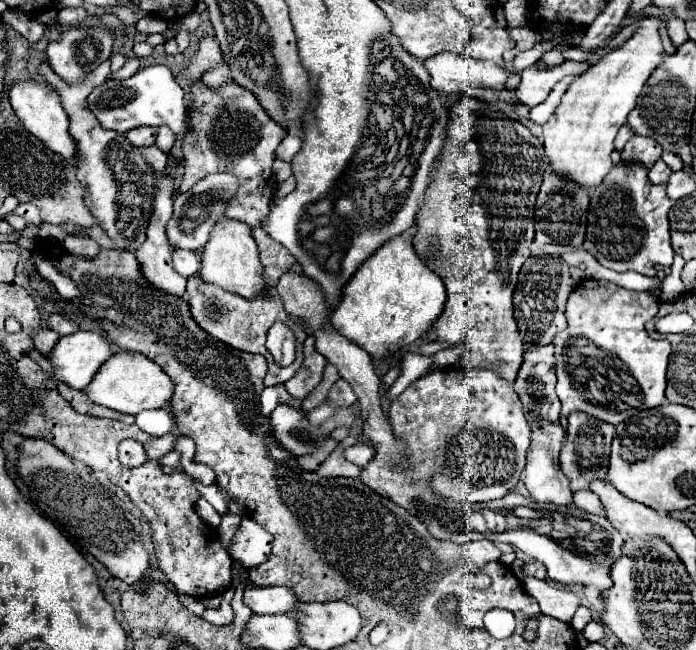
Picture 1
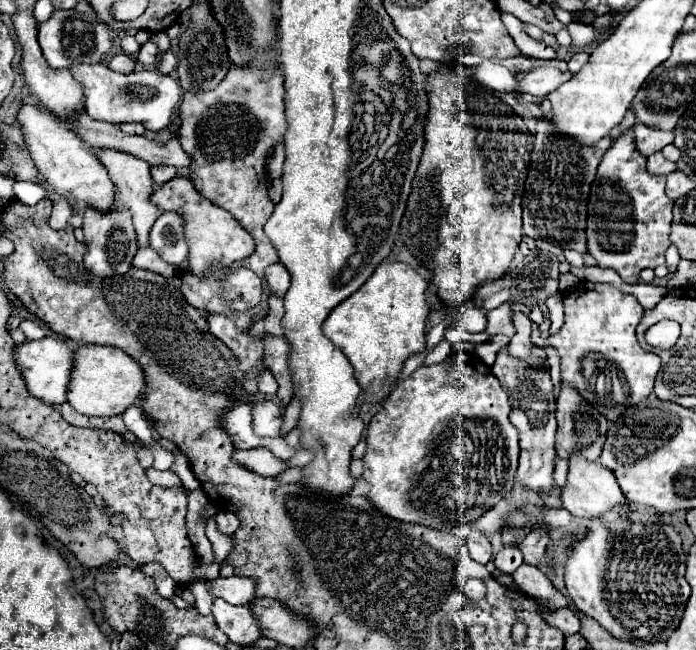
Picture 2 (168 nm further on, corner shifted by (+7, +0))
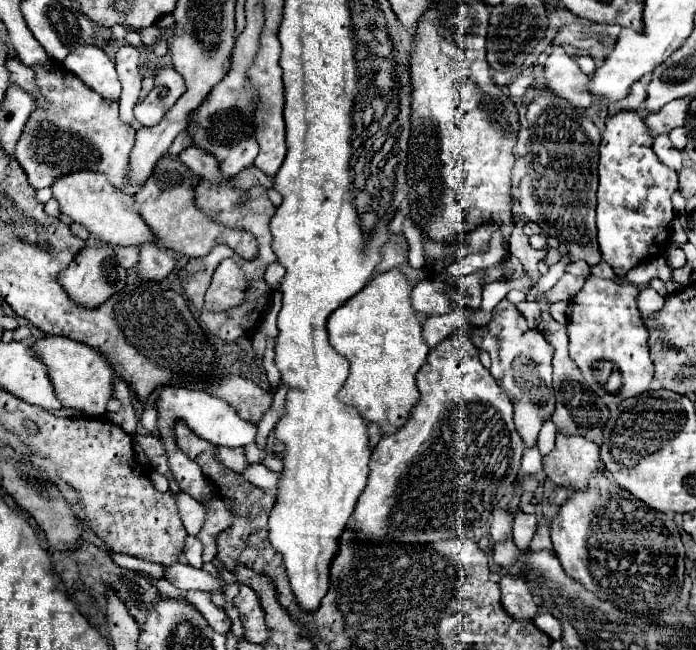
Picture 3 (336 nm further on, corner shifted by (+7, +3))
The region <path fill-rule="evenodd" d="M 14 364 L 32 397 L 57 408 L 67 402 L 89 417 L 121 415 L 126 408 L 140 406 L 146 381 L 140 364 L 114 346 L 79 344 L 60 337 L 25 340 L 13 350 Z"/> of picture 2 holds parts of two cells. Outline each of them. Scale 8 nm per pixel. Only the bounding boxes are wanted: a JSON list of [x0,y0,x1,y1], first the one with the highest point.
[[13,337,77,408],[67,344,146,417]]

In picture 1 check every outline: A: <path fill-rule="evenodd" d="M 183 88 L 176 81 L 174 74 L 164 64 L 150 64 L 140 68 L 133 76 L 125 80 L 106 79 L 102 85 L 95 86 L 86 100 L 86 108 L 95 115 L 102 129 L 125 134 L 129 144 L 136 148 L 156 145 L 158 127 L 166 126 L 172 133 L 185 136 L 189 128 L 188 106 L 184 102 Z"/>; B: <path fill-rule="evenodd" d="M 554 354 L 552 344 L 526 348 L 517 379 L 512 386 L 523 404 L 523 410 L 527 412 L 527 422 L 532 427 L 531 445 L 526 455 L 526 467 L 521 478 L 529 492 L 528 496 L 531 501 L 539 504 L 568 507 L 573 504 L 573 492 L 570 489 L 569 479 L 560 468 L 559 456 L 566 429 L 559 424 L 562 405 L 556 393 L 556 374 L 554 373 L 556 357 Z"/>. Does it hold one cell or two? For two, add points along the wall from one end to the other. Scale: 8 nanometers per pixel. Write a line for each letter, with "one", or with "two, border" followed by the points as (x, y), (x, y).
A: two, border (157, 128), (148, 125), (136, 126), (125, 134)
B: two, border (527, 413), (532, 412), (541, 421), (547, 420), (558, 424)

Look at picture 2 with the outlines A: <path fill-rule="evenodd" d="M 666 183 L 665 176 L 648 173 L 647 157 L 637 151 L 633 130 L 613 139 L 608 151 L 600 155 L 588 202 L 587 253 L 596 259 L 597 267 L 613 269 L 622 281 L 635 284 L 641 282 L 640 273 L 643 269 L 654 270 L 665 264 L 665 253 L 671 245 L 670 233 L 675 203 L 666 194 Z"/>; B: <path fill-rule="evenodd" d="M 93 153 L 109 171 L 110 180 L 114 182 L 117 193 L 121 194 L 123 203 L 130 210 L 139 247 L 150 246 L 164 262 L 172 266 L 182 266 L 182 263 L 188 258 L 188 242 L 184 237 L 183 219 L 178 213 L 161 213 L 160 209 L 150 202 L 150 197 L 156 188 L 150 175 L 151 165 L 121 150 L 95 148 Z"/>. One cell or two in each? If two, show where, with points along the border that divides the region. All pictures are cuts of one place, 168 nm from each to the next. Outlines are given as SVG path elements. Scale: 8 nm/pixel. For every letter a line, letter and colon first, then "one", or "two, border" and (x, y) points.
A: one
B: two, border (161, 213), (154, 221), (148, 233), (147, 241), (149, 245)

